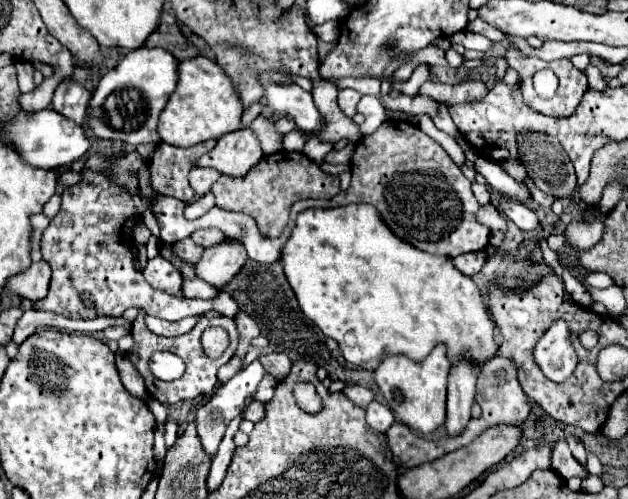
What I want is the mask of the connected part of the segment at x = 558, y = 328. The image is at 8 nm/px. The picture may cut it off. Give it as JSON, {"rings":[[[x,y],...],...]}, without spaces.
{"rings":[[[554,320],[550,328],[540,336],[533,350],[535,363],[542,368],[546,378],[554,382],[564,382],[576,368],[578,356],[570,340],[572,332],[568,322]]]}

